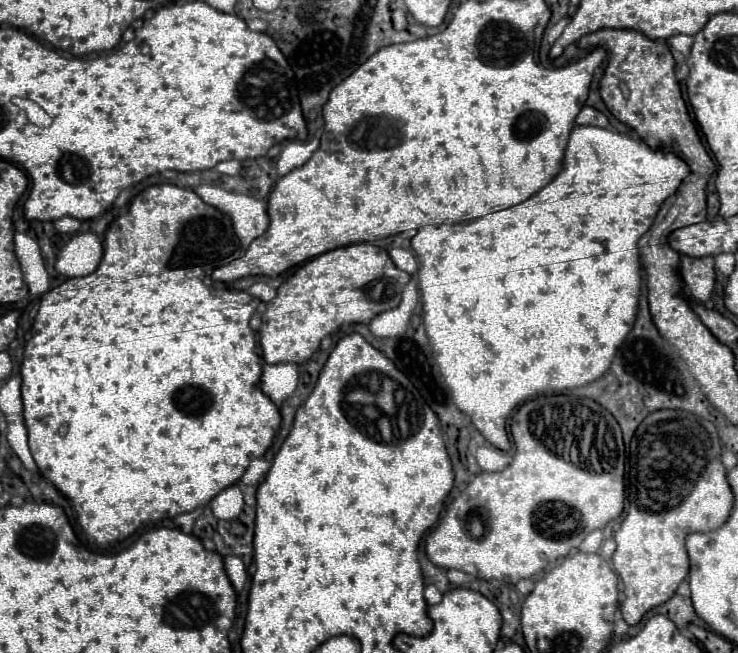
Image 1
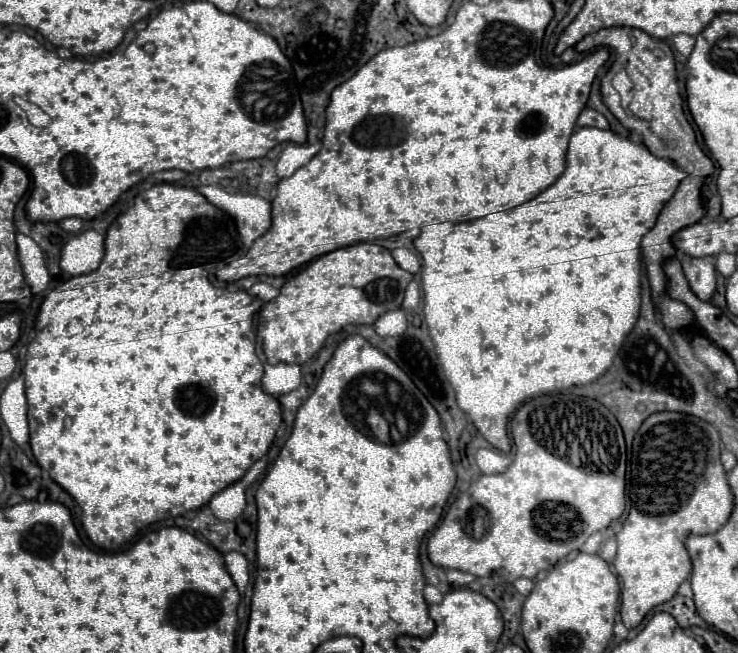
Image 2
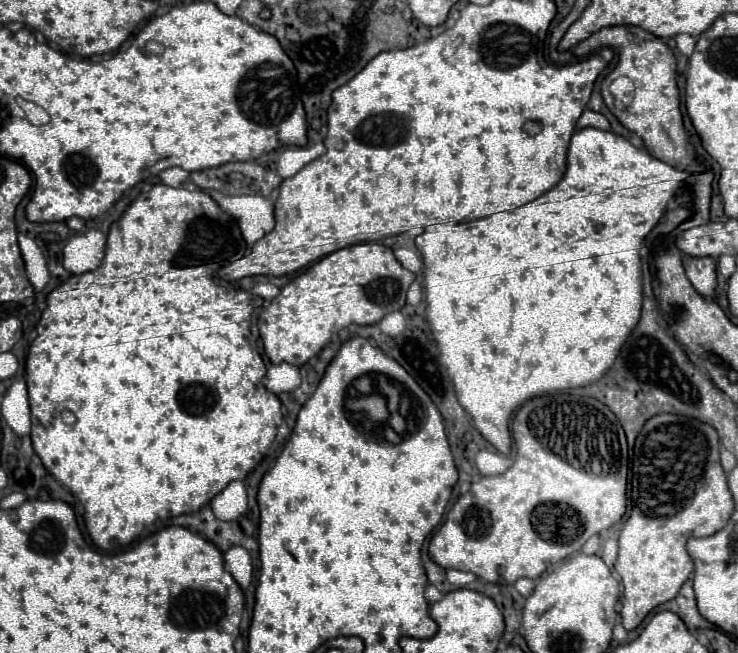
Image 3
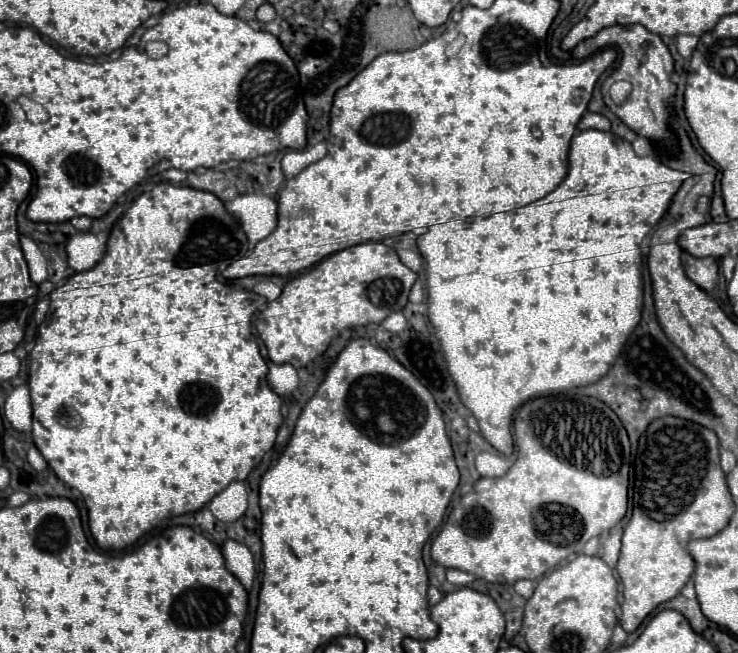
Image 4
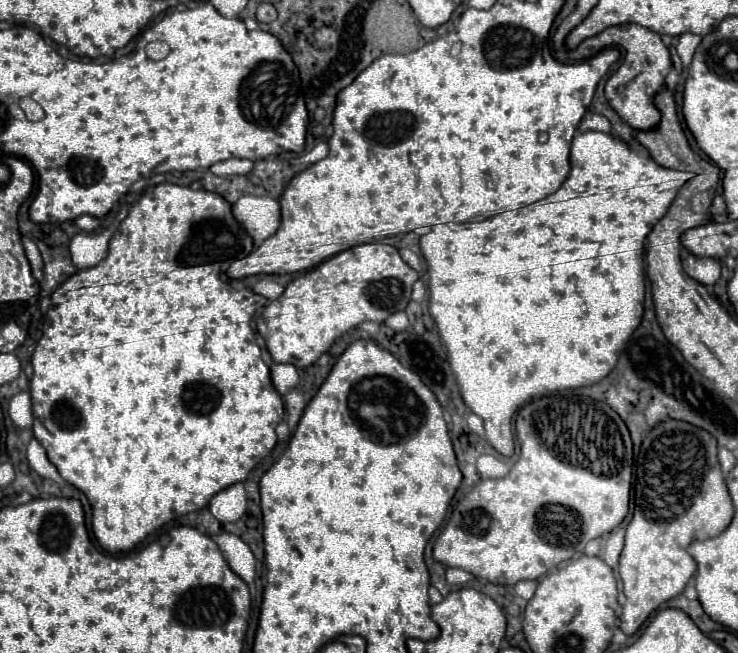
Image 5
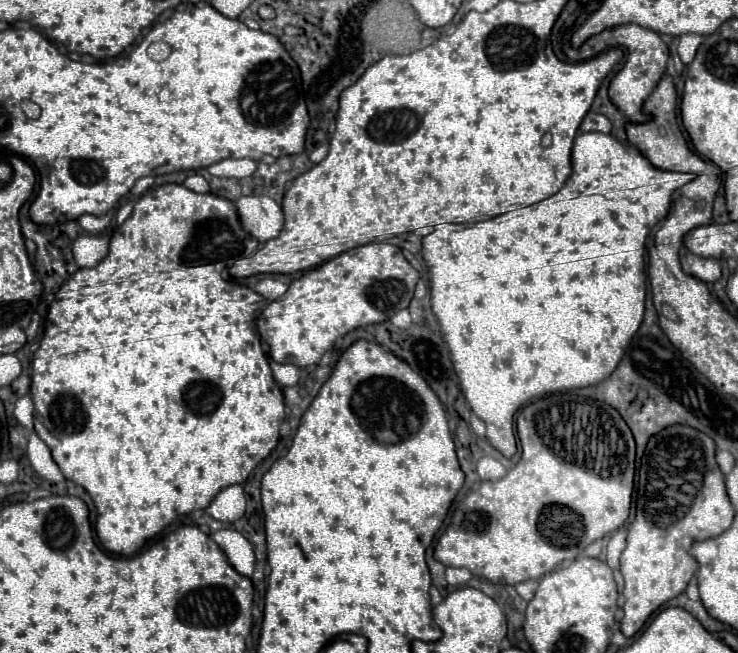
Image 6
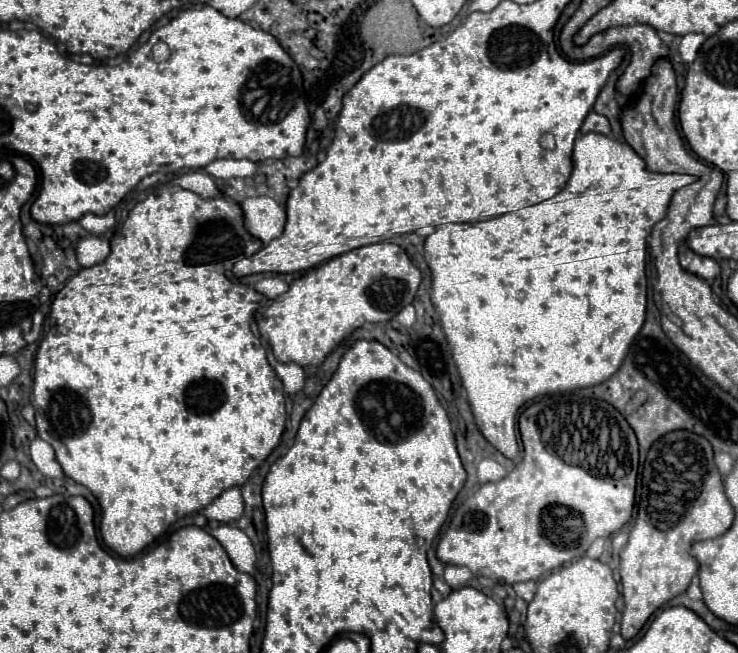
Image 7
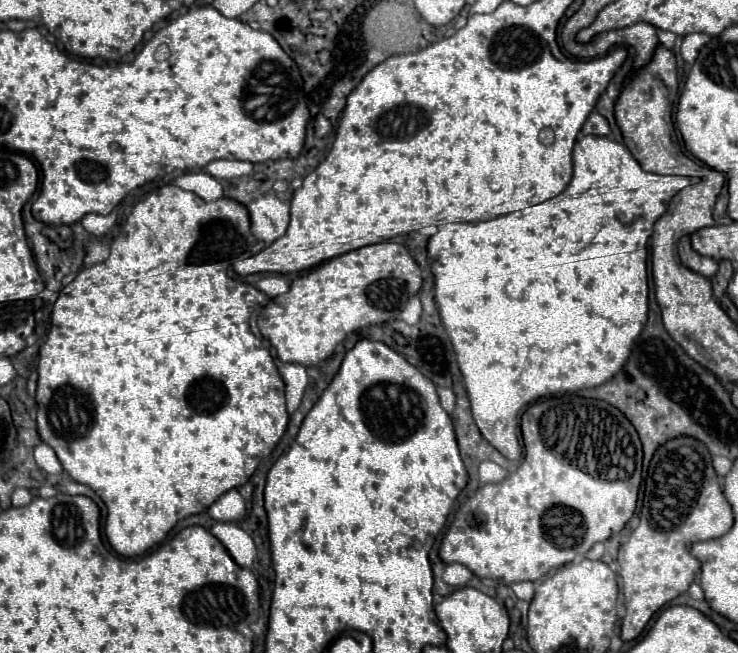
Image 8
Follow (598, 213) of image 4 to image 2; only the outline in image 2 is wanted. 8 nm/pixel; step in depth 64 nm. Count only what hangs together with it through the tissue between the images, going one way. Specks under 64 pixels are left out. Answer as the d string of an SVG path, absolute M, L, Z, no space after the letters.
M578 128L570 138L564 174L540 196L532 198L530 202L526 202L518 208L488 214L488 216L472 220L472 222L460 222L460 224L442 222L442 224L430 224L430 226L422 228L420 236L414 240L414 246L422 256L424 318L426 318L432 342L436 346L438 360L446 372L446 378L450 380L450 384L456 392L458 406L472 418L478 432L490 444L494 444L494 448L498 448L500 452L510 452L510 438L508 438L506 426L508 426L510 414L522 402L526 402L534 396L546 394L546 392L590 384L590 382L598 380L612 366L614 356L618 354L622 342L634 328L634 322L638 320L638 312L640 312L640 240L644 234L650 232L660 210L674 196L678 184L686 176L688 174L678 170L670 160L656 158L654 154L650 154L650 150L642 143L635 143L627 137L618 136L612 130Z

